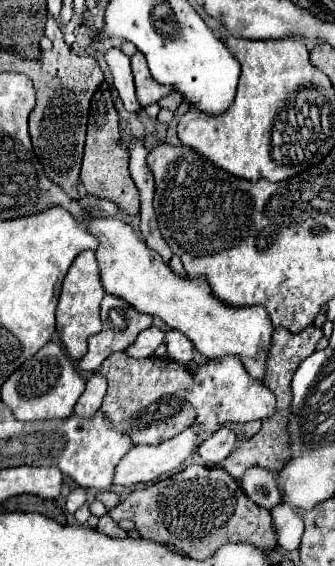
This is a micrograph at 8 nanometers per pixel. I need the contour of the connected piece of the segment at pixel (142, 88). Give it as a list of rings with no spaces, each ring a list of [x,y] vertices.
[[[137,51],[131,57],[131,67],[133,67],[133,77],[135,77],[135,89],[137,89],[137,101],[141,107],[147,107],[151,103],[157,103],[161,97],[173,93],[173,87],[155,83],[155,79],[151,79],[151,73],[147,71],[147,63],[145,57]]]

